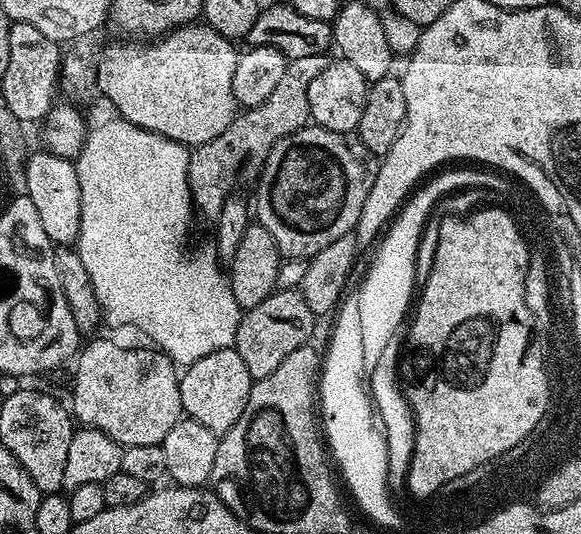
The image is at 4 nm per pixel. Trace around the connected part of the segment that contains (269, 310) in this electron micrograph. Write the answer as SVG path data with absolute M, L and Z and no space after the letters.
M279 288L271 292L265 302L246 309L239 318L234 349L245 361L252 381L269 378L269 374L273 374L293 350L304 347L312 339L316 319L302 291L294 288Z

